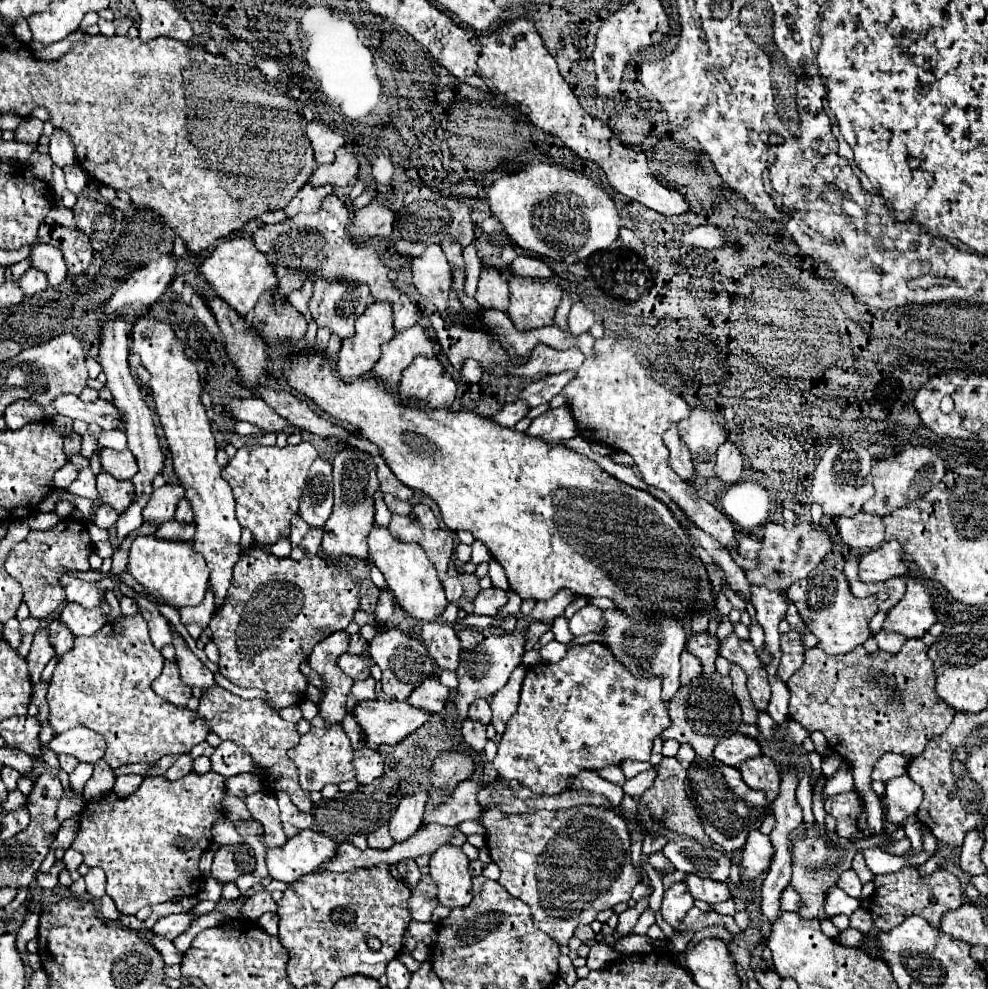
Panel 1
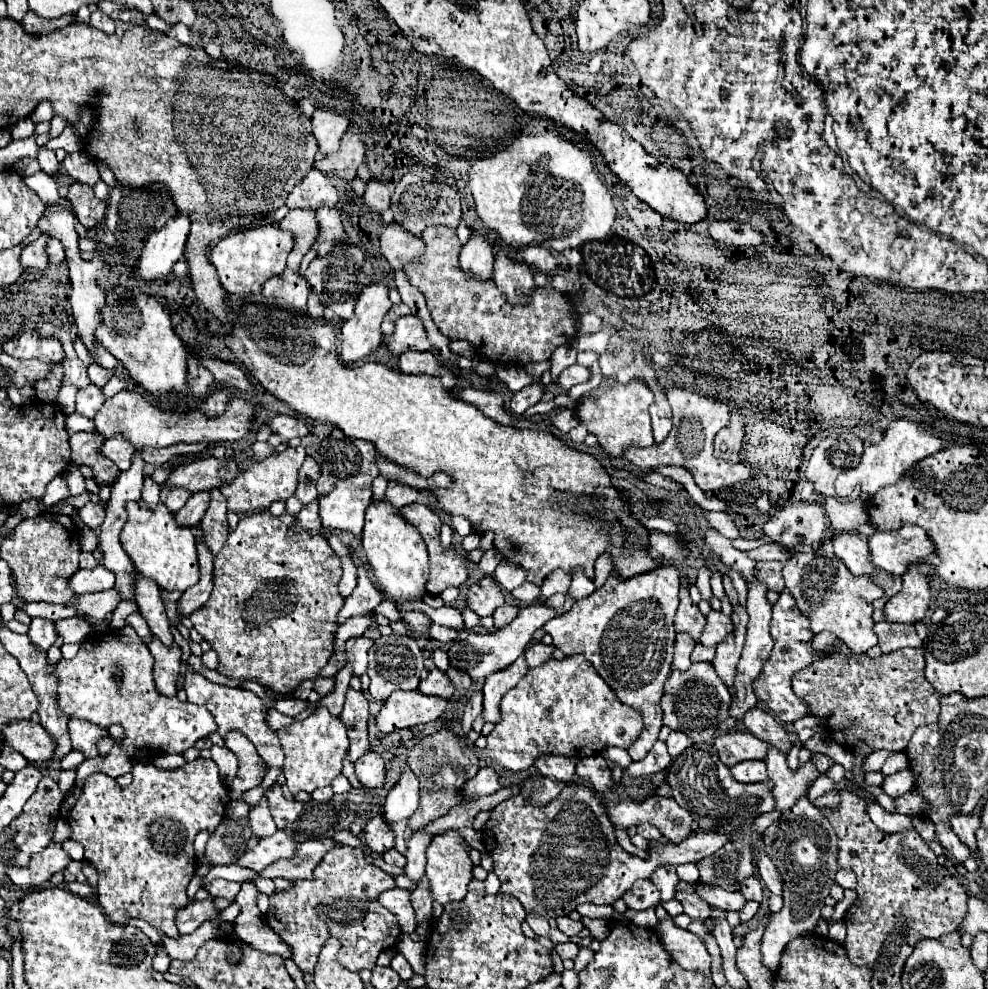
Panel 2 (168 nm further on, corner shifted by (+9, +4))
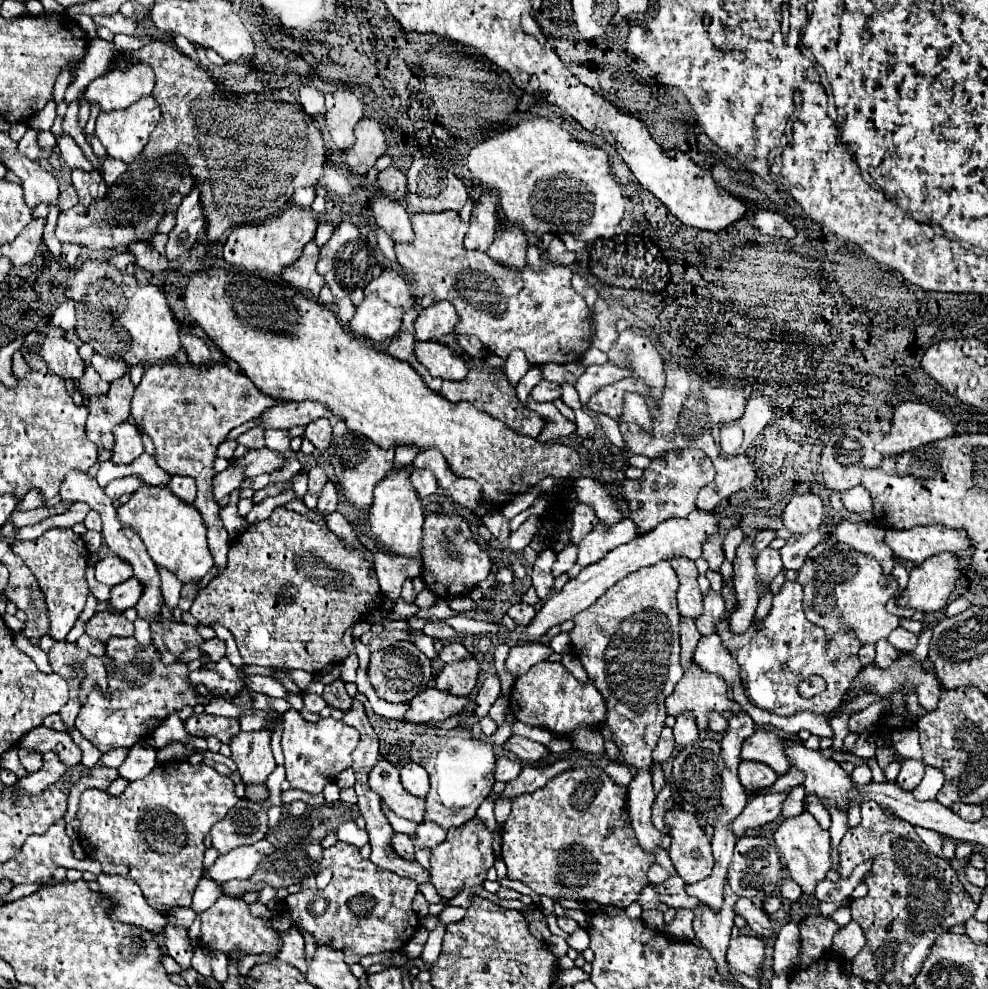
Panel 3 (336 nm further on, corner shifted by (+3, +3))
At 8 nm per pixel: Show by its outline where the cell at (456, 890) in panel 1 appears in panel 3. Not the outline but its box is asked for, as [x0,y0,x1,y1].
[430,817,496,899]

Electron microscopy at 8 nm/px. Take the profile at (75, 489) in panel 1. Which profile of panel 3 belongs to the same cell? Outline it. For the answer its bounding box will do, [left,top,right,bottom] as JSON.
[118,487,212,583]

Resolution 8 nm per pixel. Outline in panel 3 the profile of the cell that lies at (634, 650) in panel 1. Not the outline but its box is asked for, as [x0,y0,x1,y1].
[570,561,682,873]

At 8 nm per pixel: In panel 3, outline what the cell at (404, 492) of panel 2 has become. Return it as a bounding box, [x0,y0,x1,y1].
[412,469,438,499]

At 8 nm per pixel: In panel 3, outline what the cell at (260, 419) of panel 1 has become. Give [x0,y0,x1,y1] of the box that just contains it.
[304,419,332,449]

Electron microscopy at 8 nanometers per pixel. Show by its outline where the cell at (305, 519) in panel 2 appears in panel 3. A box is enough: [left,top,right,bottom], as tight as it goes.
[318,481,338,513]

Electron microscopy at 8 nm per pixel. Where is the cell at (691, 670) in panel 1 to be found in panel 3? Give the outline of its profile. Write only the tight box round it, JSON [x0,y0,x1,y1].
[680,617,700,669]

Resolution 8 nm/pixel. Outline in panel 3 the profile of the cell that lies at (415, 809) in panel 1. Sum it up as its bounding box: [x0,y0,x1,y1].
[400,761,430,797]

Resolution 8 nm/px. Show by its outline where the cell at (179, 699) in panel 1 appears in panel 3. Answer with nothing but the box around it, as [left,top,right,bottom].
[152,617,204,663]

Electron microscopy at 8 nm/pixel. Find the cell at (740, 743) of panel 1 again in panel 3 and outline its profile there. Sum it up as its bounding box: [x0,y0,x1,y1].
[742,731,790,775]

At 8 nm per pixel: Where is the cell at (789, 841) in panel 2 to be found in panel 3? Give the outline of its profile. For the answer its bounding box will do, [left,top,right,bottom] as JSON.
[774,811,830,923]

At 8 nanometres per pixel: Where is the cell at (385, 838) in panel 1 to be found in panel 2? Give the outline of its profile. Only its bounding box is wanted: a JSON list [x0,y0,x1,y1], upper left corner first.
[364,816,394,852]

